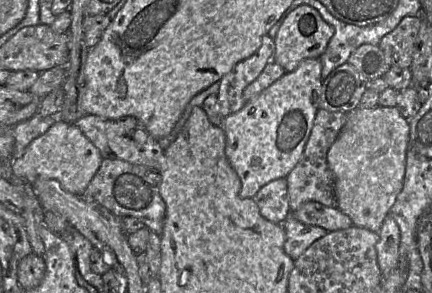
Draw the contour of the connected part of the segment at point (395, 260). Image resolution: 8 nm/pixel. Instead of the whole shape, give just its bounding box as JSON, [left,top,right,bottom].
[377,214,400,275]

